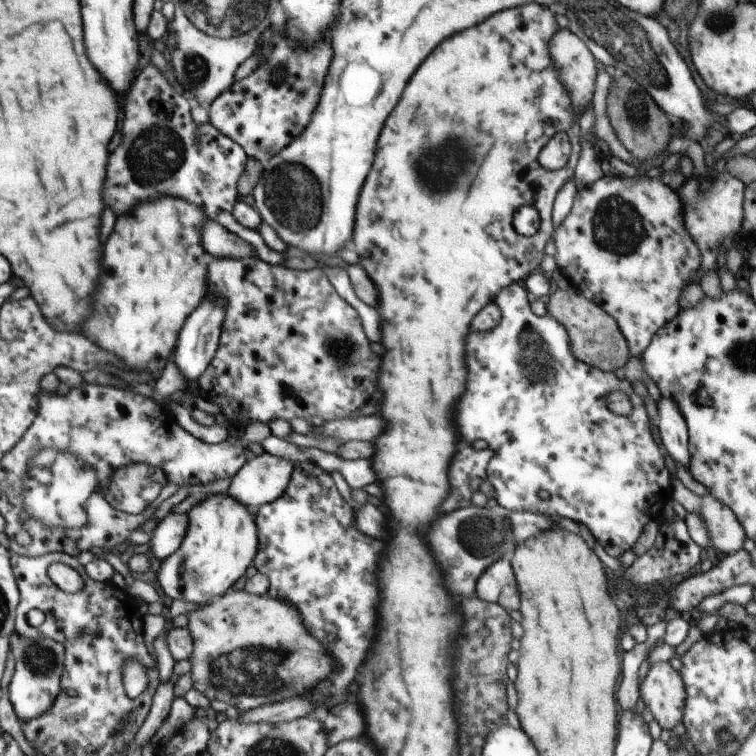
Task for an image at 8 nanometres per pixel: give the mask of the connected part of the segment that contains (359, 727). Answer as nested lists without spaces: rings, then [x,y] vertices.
[[[354,702],[352,704],[340,704],[340,708],[332,706],[328,710],[332,710],[332,712],[328,712],[324,718],[324,730],[328,732],[330,747],[342,742],[342,740],[362,736],[364,718],[362,718],[362,712],[358,710],[358,706]]]

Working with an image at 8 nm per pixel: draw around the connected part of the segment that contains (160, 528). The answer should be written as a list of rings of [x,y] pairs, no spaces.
[[[170,512],[162,521],[158,522],[156,529],[150,533],[150,548],[154,557],[164,561],[170,554],[180,548],[181,541],[188,530],[188,514]]]

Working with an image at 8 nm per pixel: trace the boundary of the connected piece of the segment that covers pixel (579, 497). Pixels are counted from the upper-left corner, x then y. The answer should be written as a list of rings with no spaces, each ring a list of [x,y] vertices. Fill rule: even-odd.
[[[522,282],[513,283],[506,286],[506,288],[502,288],[493,301],[500,308],[500,322],[492,328],[492,331],[472,332],[472,336],[468,336],[468,356],[466,356],[466,362],[468,362],[468,388],[466,388],[466,394],[462,396],[462,400],[456,406],[456,422],[458,422],[458,428],[460,428],[460,436],[464,438],[464,442],[471,445],[476,440],[484,440],[488,445],[488,449],[494,452],[494,456],[488,462],[486,472],[487,480],[496,490],[495,498],[498,501],[499,509],[505,509],[509,512],[529,511],[542,515],[562,516],[562,518],[569,518],[577,525],[584,524],[609,556],[619,558],[624,552],[633,548],[638,538],[640,538],[644,526],[648,522],[659,518],[662,509],[666,506],[666,502],[668,500],[672,501],[671,474],[666,468],[660,444],[656,444],[656,440],[652,436],[650,418],[648,418],[647,414],[648,407],[645,406],[645,401],[634,392],[632,383],[626,379],[620,380],[612,372],[602,371],[592,365],[576,360],[572,350],[570,350],[570,338],[568,338],[566,328],[560,326],[560,322],[548,314],[536,316],[530,309],[531,300],[532,298]],[[614,390],[622,390],[630,398],[630,402],[632,402],[632,414],[630,416],[614,414],[608,408],[606,398]],[[541,490],[548,492],[550,500],[542,500],[539,497]]]

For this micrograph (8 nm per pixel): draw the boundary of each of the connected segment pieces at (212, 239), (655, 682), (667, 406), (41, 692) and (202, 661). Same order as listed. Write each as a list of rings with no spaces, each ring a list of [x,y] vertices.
[[[206,218],[206,222],[200,228],[200,240],[202,240],[202,248],[211,258],[248,258],[248,256],[256,256],[253,247],[244,242],[242,238],[238,238],[236,234],[229,232],[214,220]]]
[[[668,662],[652,663],[638,690],[660,728],[672,732],[682,722],[686,688],[678,671]]]
[[[661,396],[657,405],[660,414],[658,432],[664,450],[677,467],[689,468],[688,428],[678,404],[668,396]]]
[[[18,636],[18,643],[12,646],[15,660],[15,672],[6,692],[19,720],[32,720],[42,716],[55,704],[60,694],[60,680],[63,675],[63,664],[66,659],[64,644],[52,638],[39,637],[36,640]]]
[[[229,589],[222,597],[214,599],[186,614],[188,630],[193,641],[191,671],[193,688],[202,693],[210,703],[219,700],[246,712],[268,702],[280,702],[286,698],[296,698],[324,676],[330,676],[334,658],[328,654],[324,644],[308,636],[308,628],[300,618],[296,606],[285,601],[270,598],[268,594],[256,595],[247,591]]]

